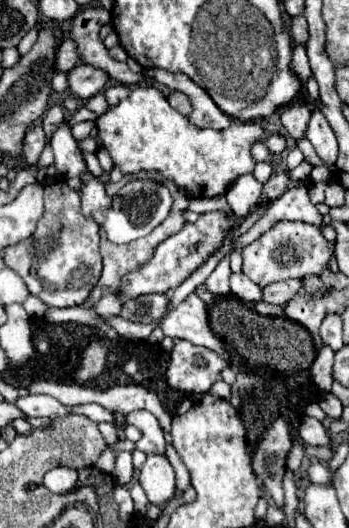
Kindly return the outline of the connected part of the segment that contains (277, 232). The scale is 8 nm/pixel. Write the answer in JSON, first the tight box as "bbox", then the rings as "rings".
{"bbox":[243,222,329,286],"rings":[[[277,222],[259,240],[243,248],[243,274],[247,274],[259,286],[289,278],[303,278],[307,274],[319,276],[327,266],[329,256],[329,244],[315,226],[305,222]]]}

